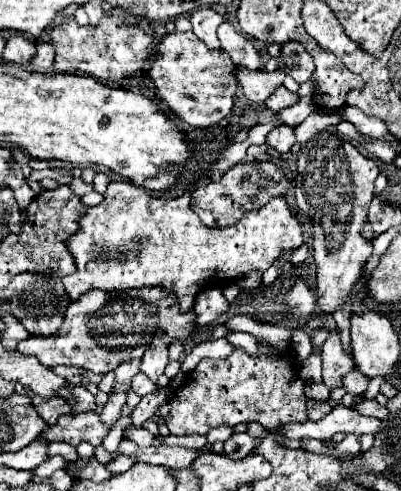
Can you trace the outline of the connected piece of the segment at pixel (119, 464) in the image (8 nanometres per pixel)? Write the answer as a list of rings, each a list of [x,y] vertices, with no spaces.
[[[119,455],[114,460],[112,460],[106,466],[106,468],[110,472],[113,472],[113,474],[120,474],[129,470],[135,463],[136,463],[135,456],[133,456],[132,459],[132,457],[130,456]]]

